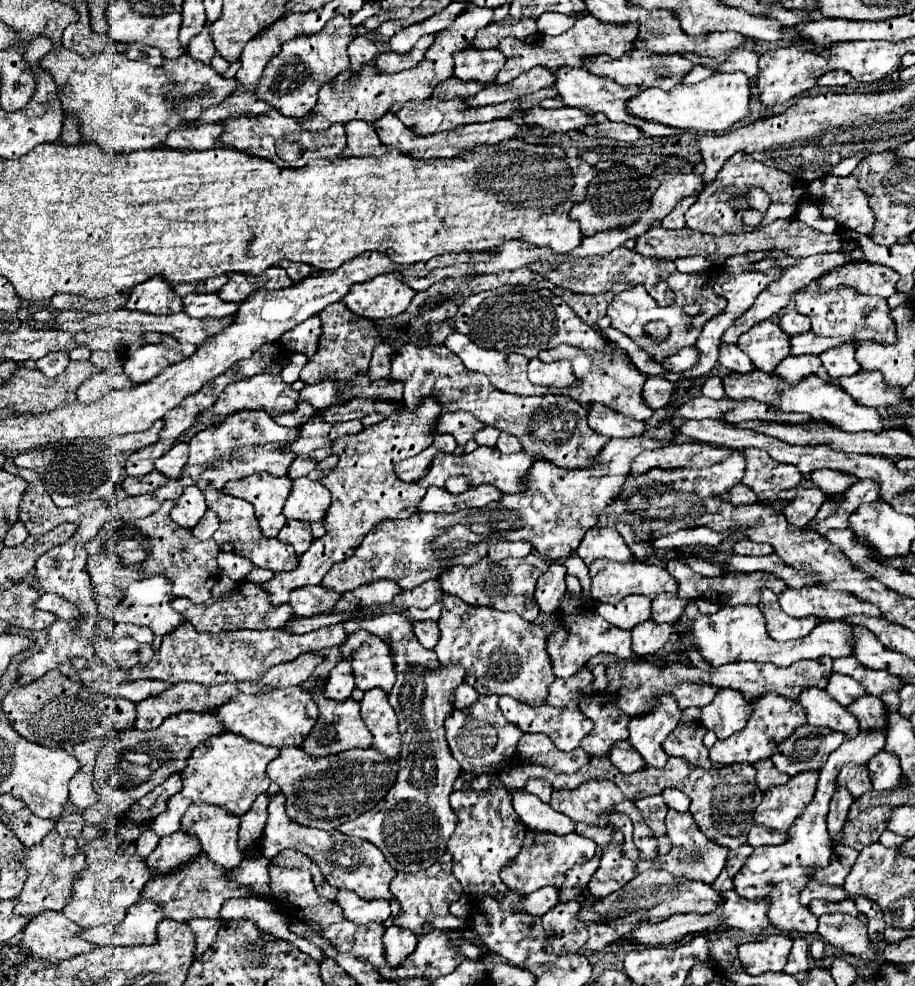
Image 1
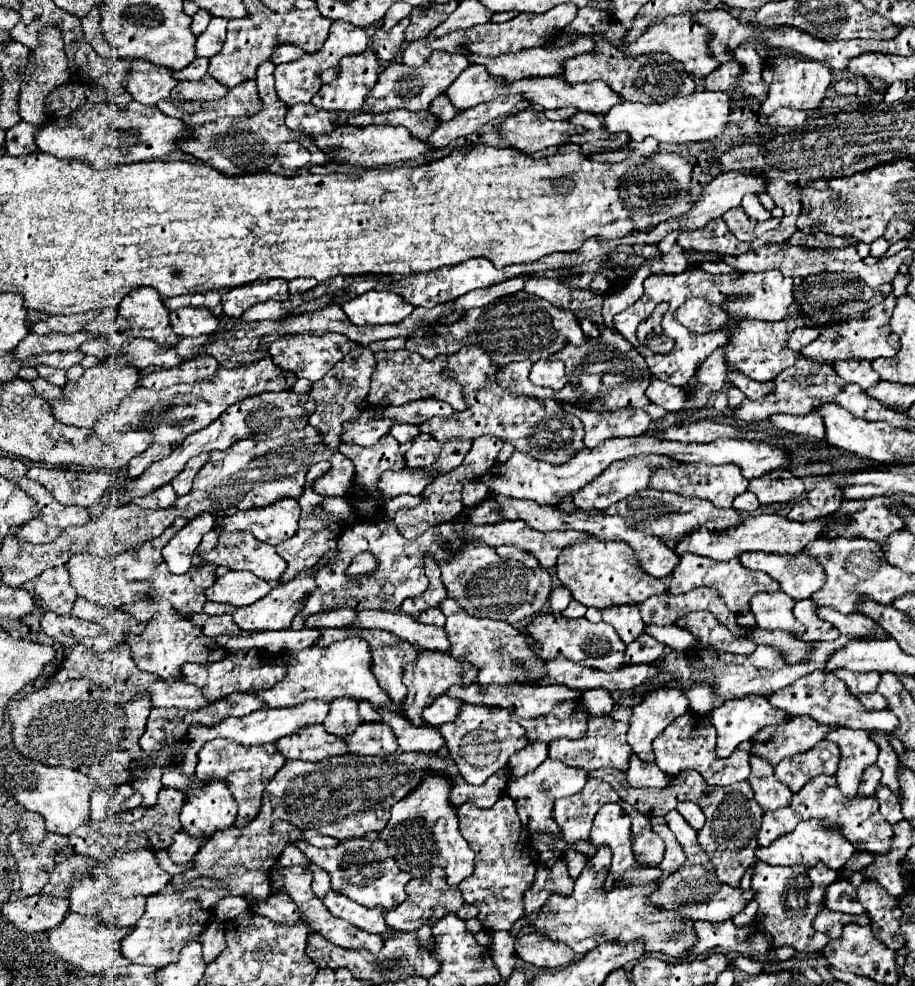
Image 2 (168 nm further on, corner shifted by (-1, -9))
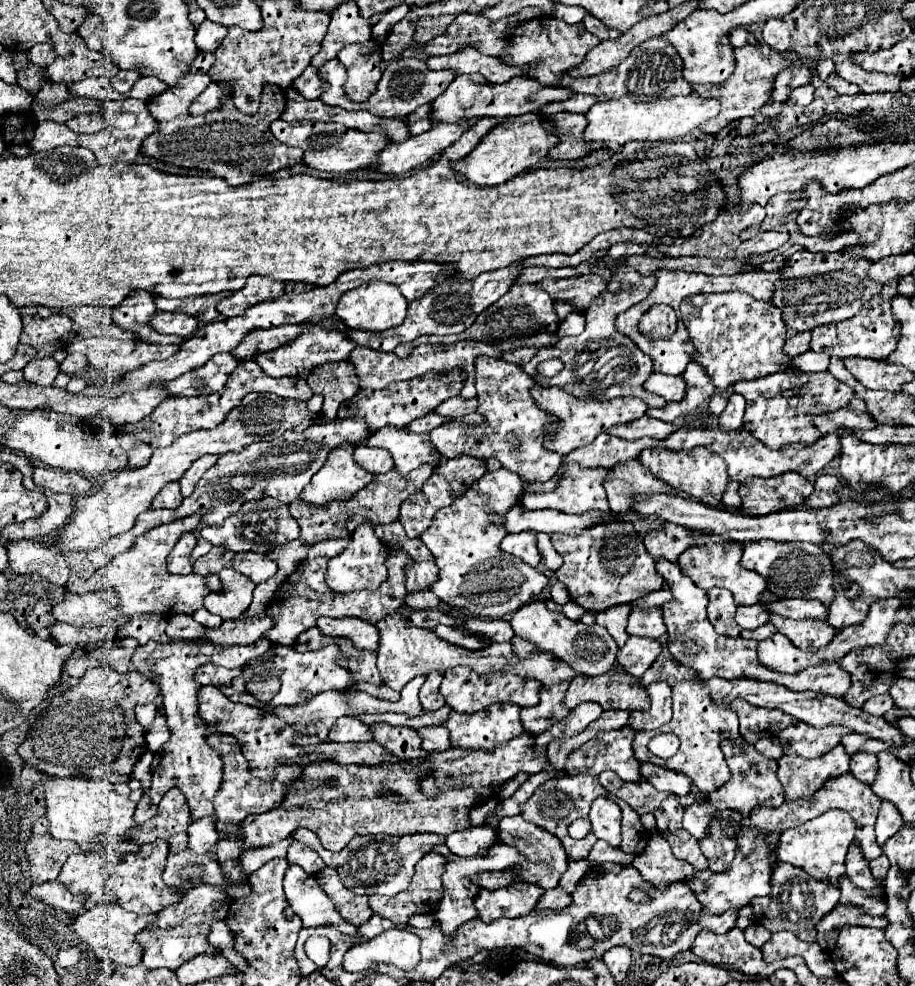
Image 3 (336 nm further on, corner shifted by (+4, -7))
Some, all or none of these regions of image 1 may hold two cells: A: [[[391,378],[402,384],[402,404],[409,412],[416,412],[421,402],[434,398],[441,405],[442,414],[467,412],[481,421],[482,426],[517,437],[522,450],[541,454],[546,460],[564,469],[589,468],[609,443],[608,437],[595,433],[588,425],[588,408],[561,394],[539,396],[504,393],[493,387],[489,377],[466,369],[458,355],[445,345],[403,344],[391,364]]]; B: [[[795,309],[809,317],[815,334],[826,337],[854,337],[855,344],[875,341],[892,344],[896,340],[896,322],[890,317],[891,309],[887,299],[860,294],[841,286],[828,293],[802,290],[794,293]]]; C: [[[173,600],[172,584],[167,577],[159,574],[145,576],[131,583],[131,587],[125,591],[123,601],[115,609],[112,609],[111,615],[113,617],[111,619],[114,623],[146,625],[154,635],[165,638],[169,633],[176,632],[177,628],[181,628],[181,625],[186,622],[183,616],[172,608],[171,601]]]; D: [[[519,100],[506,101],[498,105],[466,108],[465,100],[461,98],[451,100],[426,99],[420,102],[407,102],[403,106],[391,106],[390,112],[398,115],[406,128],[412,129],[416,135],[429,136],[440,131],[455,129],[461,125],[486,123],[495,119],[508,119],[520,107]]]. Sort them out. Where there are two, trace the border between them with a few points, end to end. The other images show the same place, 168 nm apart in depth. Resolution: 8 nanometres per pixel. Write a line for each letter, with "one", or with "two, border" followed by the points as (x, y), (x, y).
A: one
B: one
C: one
D: one

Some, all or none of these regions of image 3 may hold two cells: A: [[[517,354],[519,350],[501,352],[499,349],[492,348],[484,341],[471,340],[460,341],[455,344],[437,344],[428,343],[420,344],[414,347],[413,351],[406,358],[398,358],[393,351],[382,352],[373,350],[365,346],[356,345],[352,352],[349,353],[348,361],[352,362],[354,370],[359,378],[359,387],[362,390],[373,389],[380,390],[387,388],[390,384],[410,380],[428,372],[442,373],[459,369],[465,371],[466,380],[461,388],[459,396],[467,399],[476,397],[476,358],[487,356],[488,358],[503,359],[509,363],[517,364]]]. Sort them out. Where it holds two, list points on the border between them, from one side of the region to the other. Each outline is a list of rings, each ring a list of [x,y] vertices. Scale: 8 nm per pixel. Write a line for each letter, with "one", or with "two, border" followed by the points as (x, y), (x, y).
A: one

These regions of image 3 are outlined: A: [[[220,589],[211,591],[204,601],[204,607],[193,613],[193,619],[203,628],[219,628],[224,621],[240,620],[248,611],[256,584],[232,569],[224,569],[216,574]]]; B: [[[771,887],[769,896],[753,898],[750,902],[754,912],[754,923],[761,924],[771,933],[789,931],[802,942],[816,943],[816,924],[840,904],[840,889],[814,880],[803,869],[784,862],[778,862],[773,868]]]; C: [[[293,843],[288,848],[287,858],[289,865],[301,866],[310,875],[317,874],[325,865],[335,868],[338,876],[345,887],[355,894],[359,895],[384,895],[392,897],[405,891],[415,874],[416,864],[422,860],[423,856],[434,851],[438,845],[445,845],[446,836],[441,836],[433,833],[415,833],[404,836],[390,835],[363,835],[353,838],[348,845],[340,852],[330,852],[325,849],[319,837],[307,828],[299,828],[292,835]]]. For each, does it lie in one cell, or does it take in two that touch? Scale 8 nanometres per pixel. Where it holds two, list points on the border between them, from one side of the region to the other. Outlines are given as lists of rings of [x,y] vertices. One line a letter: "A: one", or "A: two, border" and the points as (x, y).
A: two, border (203, 607), (218, 615), (223, 621)
B: one
C: two, border (293, 839), (306, 843), (326, 864)

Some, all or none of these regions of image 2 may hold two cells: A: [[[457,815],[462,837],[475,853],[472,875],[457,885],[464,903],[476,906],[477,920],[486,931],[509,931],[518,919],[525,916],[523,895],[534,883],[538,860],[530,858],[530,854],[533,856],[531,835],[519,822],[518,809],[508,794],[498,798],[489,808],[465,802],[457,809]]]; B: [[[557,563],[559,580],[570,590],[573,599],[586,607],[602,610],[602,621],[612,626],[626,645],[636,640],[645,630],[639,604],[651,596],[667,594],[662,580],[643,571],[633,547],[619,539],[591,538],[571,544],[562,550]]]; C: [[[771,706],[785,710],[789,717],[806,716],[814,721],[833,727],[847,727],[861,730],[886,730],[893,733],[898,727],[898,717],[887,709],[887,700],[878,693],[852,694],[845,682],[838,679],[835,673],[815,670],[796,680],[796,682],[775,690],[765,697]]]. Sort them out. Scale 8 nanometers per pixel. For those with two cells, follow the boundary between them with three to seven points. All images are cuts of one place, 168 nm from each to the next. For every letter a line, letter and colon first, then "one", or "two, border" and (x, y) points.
A: one
B: two, border (638, 605), (620, 604), (601, 609)
C: two, border (857, 696), (857, 700), (867, 709), (886, 709)

